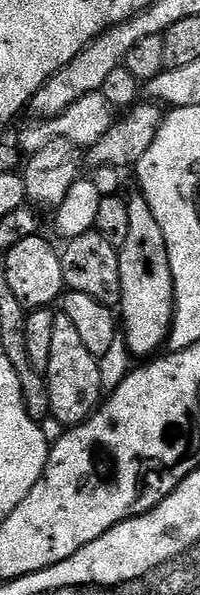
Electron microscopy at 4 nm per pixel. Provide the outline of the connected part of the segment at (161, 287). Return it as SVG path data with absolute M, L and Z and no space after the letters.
M140 192L134 194L134 198L130 197L127 201L127 241L117 251L121 281L119 322L123 327L123 342L129 345L135 357L141 358L137 360L145 360L156 355L160 351L157 349L169 341L175 288L163 228L159 228L159 220L155 220L155 212L151 212L151 204L147 204L145 195Z

